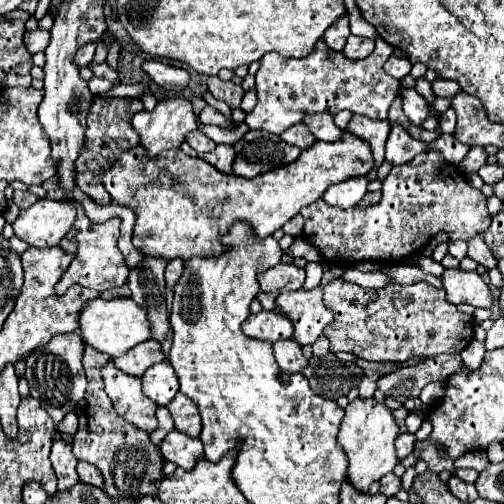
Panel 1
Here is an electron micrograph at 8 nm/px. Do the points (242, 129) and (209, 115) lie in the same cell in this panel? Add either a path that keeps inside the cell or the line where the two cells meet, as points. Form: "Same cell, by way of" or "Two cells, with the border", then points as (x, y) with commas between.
Two cells, with the border (200, 125), (216, 125), (218, 127), (222, 127), (222, 129), (231, 130), (234, 129), (237, 124)

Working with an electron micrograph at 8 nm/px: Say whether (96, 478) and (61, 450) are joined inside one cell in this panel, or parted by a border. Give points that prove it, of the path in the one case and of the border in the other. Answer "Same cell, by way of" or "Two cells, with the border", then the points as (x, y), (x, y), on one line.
Two cells, with the border (79, 460), (78, 464), (76, 465), (76, 473), (79, 477), (79, 482)

